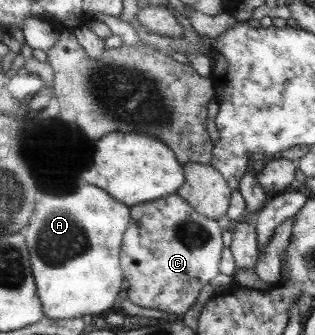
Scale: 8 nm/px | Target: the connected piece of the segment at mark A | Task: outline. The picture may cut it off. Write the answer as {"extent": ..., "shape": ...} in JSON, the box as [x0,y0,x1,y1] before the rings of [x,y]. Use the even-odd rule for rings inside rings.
{"extent":[21,187,131,319],"shape":[[[79,187],[67,195],[37,197],[37,211],[21,231],[28,244],[32,277],[47,319],[82,318],[109,309],[121,287],[121,235],[131,221],[131,211],[111,199],[103,189]]]}

